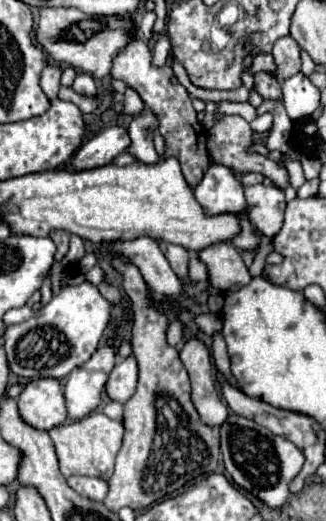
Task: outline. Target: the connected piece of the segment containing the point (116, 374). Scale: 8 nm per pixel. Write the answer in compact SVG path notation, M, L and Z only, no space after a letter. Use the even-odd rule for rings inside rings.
M127 356L121 364L117 364L111 370L105 388L111 400L125 404L133 396L135 386L137 386L137 360L133 356Z

